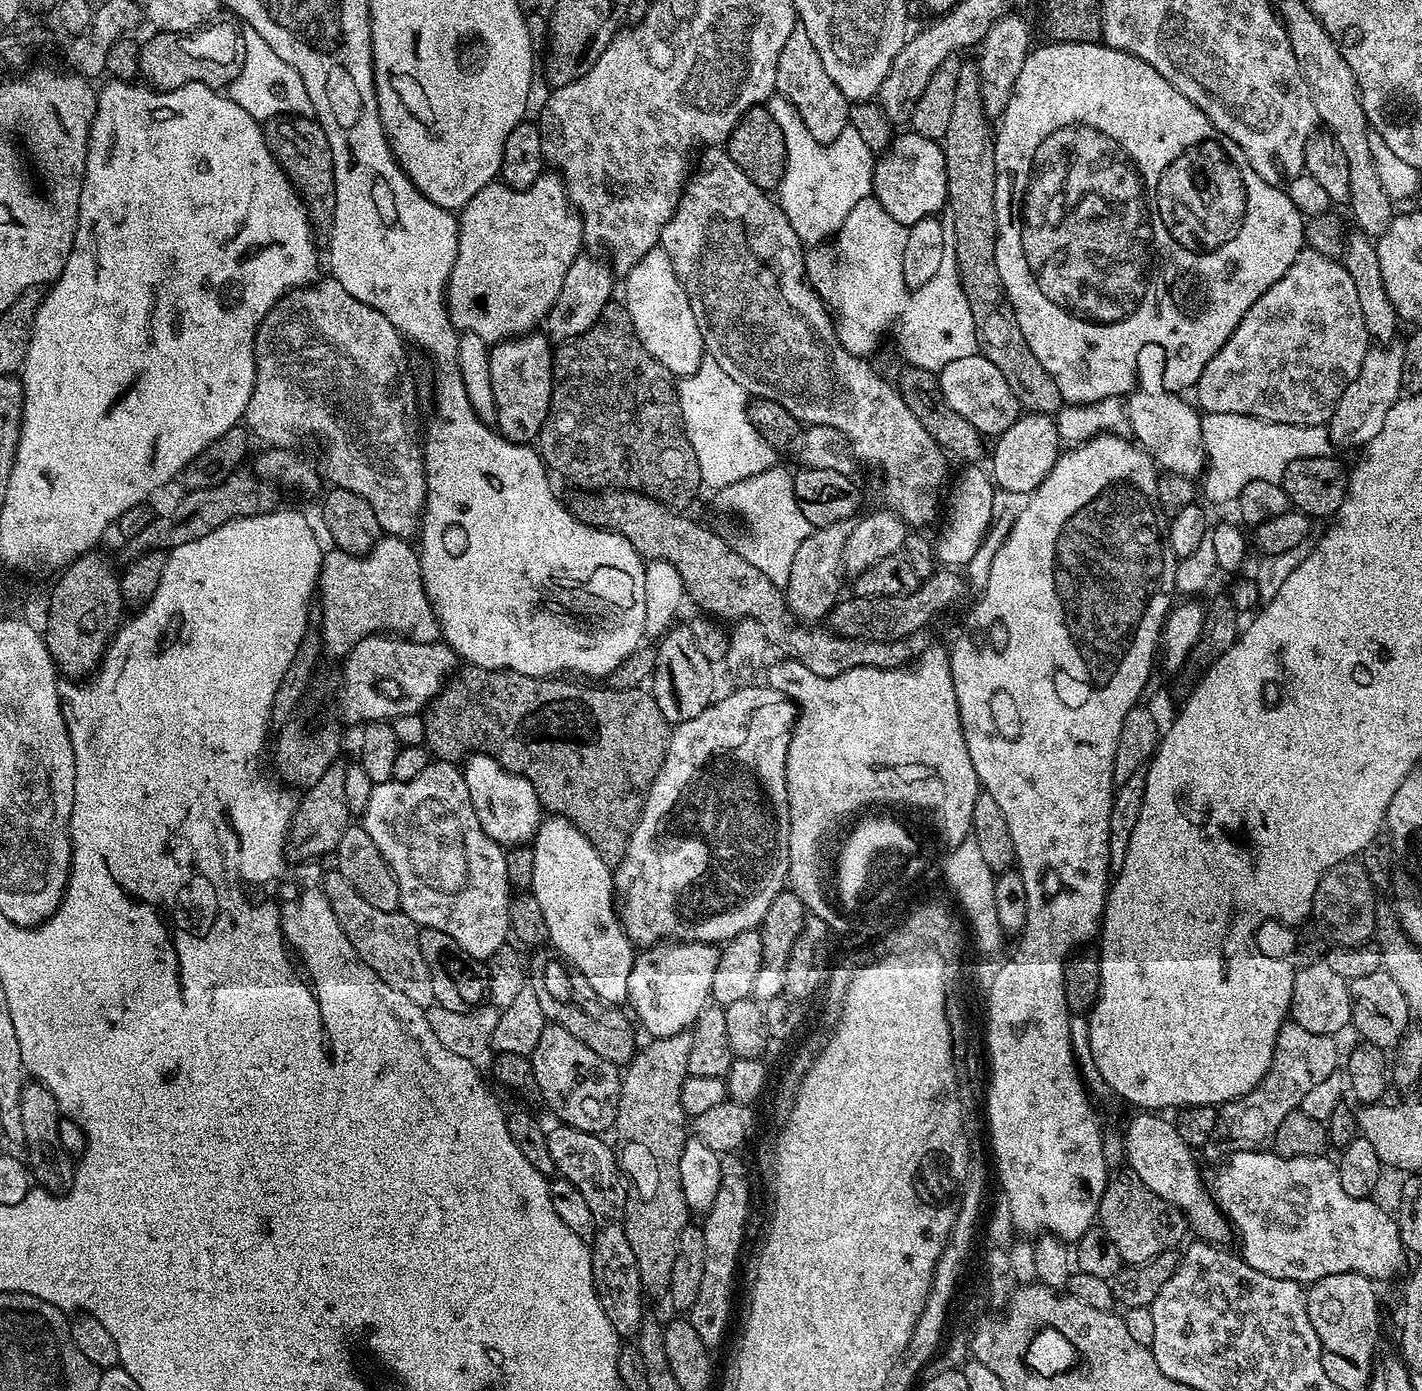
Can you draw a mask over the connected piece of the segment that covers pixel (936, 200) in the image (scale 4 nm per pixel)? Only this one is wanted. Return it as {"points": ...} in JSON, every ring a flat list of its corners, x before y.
{"points":[[914,131,905,132,906,134,899,137,897,135,891,141,888,149,875,161,873,165,873,196,896,222,909,228,926,216,937,215,938,210,947,205,948,179,946,178,943,145,939,141,928,139]]}

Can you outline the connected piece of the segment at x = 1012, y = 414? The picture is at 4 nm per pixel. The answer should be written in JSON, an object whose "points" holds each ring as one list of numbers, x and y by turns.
{"points":[[982,354,948,362,936,377,942,399,948,409,970,422,970,426,980,431,981,437,1001,436,1022,415,1018,398,1014,398,1014,390,1010,390,1006,378,1002,378,1002,373,998,371,998,366,994,366,994,362,990,362]]}

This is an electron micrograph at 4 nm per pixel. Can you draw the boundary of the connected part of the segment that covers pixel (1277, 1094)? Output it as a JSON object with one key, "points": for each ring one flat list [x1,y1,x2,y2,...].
{"points":[[1285,1022,1280,1027,1280,1037,1276,1039,1276,1049,1262,1083,1250,1090,1250,1094,1231,1100,1219,1109,1214,1139,1207,1149,1209,1158,1219,1161,1225,1154,1267,1149,1282,1118,1297,1111,1306,1093,1337,1071,1336,1062,1338,1055,1333,1037,1310,1034,1310,1030,1302,1030,1295,1022]]}

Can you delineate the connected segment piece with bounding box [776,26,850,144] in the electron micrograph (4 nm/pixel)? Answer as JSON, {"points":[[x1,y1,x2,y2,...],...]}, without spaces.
{"points":[[797,26,786,38,786,46,782,46,782,54,778,54,778,74,776,75,776,92,786,97,798,110,806,130,820,144,829,144,838,138,844,128,849,127,850,102,834,86,830,74,826,74,826,66,822,66,822,58,818,58,818,50,814,50,814,42,806,34,806,30]]}

